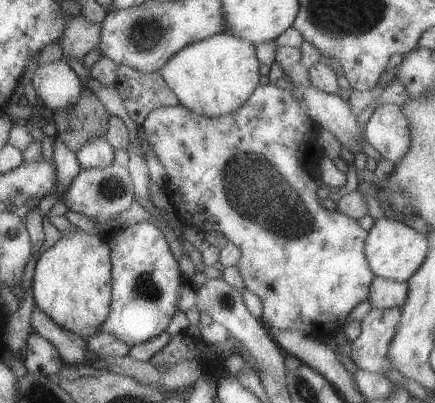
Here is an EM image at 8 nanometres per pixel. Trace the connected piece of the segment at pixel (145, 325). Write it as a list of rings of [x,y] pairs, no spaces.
[[[139,223],[105,234],[111,249],[111,302],[100,333],[110,334],[128,347],[165,332],[178,311],[178,289],[184,282],[174,254],[163,233],[151,223]]]

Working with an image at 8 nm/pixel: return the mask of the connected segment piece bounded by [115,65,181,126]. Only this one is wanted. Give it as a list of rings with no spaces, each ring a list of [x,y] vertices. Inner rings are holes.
[[[118,65],[116,75],[115,87],[126,105],[130,119],[139,126],[152,110],[181,105],[180,100],[169,90],[158,71],[146,73],[125,65]]]

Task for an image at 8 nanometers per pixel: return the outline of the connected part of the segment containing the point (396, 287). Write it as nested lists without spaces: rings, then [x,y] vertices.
[[[375,277],[370,286],[369,302],[373,307],[402,309],[408,299],[409,287],[406,281],[392,281],[383,277]]]

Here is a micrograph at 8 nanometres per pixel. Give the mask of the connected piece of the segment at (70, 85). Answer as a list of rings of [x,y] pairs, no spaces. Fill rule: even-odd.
[[[66,58],[40,64],[32,84],[39,99],[39,107],[54,113],[60,109],[72,109],[78,103],[83,89],[82,80]]]

